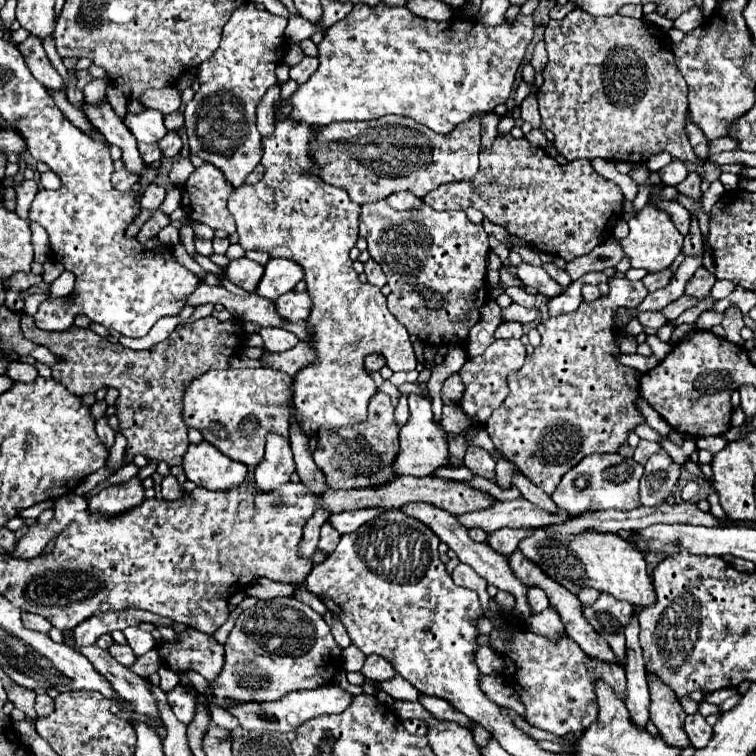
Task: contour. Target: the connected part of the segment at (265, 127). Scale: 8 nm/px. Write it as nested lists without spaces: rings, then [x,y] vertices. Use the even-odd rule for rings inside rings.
[[[271,86],[267,90],[267,96],[257,106],[257,130],[261,136],[273,134],[273,104],[279,98],[279,92],[281,92],[279,86]]]

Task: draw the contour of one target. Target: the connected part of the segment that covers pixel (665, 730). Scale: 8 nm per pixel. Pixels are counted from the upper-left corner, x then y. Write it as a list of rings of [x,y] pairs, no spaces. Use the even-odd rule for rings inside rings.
[[[647,674],[647,686],[651,692],[651,706],[649,706],[649,718],[657,726],[663,740],[671,746],[687,748],[689,740],[683,730],[685,712],[675,696],[675,692],[663,682],[657,680],[657,676]]]

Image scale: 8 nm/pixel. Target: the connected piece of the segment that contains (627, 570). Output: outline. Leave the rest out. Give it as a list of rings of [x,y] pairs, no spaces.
[[[537,528],[531,536],[521,540],[519,550],[527,560],[533,560],[549,578],[553,578],[573,594],[579,594],[581,588],[595,588],[635,606],[649,606],[655,602],[655,592],[651,578],[647,576],[643,554],[619,534],[585,530],[577,536],[565,536]]]

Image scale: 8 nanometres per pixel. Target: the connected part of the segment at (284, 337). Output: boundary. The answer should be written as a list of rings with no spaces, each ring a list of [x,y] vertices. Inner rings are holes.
[[[261,328],[259,334],[269,352],[285,352],[285,350],[297,346],[297,342],[299,342],[297,336],[293,336],[287,330],[281,330],[281,328]]]

